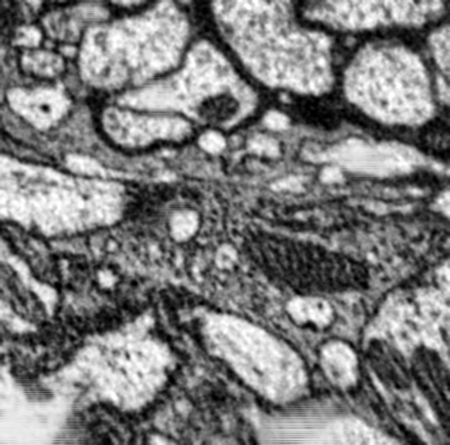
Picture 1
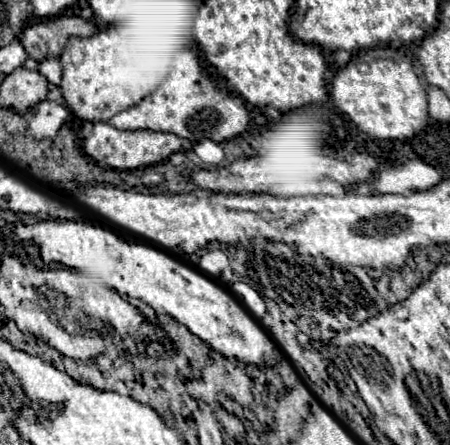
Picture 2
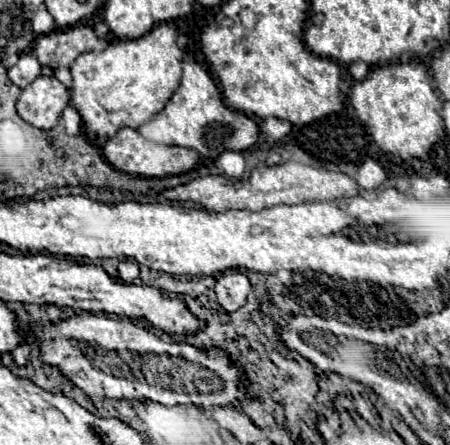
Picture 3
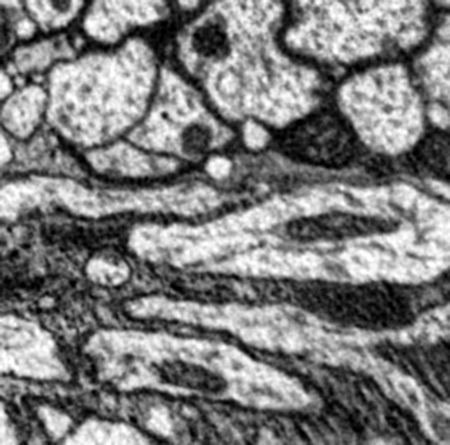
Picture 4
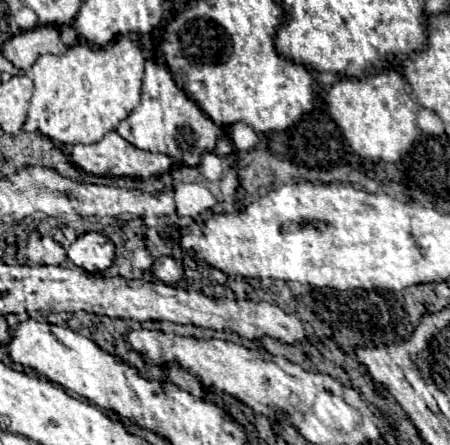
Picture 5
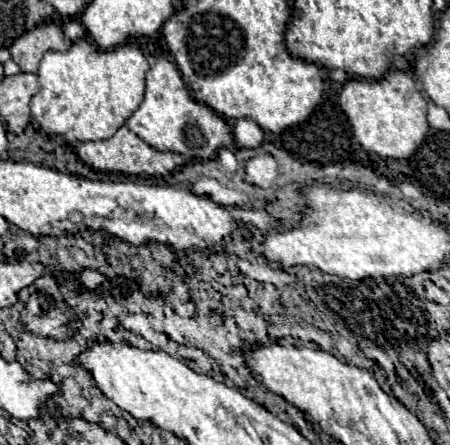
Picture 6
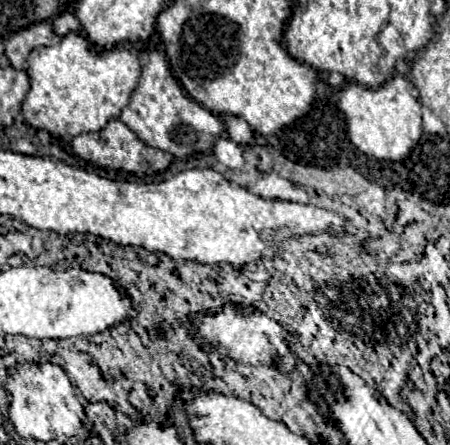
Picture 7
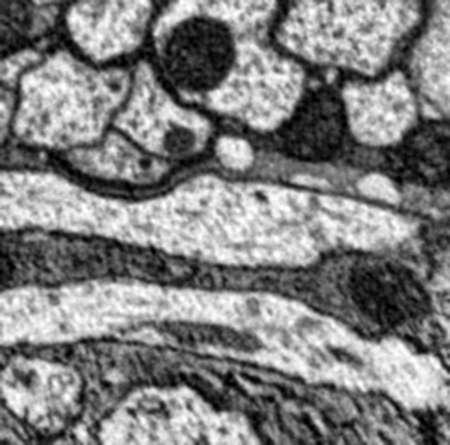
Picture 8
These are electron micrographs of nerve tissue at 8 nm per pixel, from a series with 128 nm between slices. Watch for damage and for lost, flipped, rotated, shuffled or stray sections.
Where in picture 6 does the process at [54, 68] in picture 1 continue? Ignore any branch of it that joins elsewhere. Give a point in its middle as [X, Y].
[13, 99]

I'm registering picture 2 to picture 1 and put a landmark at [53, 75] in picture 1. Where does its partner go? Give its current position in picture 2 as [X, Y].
[41, 92]

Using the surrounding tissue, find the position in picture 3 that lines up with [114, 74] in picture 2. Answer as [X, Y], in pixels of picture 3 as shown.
[134, 82]

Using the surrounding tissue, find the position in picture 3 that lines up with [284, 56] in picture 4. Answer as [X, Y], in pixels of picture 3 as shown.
[301, 58]

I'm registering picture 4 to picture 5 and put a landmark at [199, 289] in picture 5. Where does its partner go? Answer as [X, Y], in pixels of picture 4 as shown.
[212, 293]

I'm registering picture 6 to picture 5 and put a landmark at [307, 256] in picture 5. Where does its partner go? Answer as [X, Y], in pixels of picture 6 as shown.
[318, 250]

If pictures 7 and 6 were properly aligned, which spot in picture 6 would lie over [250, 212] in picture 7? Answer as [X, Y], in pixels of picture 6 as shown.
[257, 216]

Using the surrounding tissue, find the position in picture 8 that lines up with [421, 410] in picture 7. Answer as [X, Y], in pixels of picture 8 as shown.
[442, 394]

